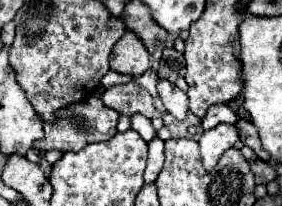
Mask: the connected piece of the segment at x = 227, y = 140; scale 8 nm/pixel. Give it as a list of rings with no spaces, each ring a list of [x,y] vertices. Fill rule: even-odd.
[[[220,124],[212,130],[202,132],[198,144],[202,150],[202,160],[206,168],[214,168],[220,160],[220,156],[232,148],[238,142],[238,128],[232,124]]]

